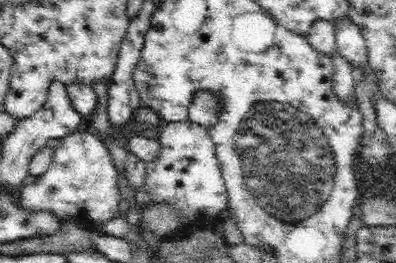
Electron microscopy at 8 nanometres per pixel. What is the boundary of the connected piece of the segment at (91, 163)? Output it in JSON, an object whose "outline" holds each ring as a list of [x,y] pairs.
{"outline":[[[93,130],[76,131],[70,136],[60,138],[58,146],[53,148],[52,161],[48,169],[39,176],[29,173],[19,186],[16,191],[19,204],[28,212],[46,211],[54,214],[60,223],[70,220],[94,233],[103,233],[97,227],[119,215],[121,195],[118,188],[118,171],[112,163],[103,139]]]}

